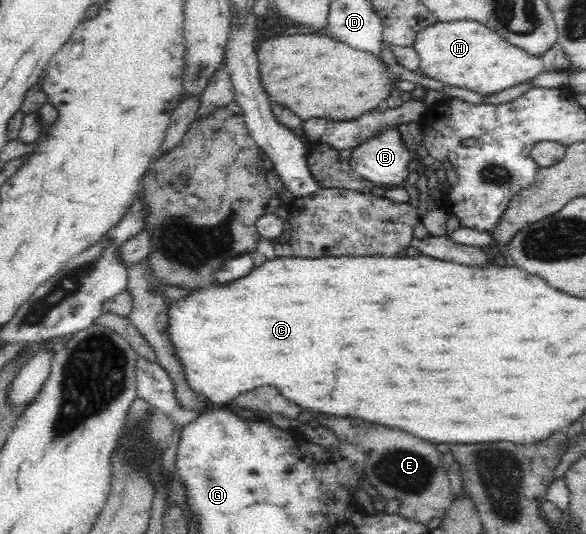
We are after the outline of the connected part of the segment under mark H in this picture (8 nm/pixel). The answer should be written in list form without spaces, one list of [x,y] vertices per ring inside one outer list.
[[[476,21],[438,22],[413,38],[412,46],[419,57],[420,71],[426,77],[444,82],[447,86],[475,91],[483,97],[530,81],[545,70],[540,58],[512,45]]]

